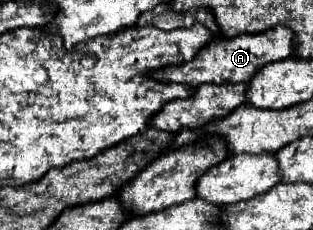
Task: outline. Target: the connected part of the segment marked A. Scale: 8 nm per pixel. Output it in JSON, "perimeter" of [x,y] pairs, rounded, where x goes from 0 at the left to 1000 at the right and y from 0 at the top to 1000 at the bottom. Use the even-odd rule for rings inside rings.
{"perimeter":[[[879,113],[834,148],[770,148],[757,165],[706,165],[636,217],[636,235],[578,287],[521,296],[489,313],[508,348],[565,357],[610,383],[642,365],[744,365],[744,357],[796,357],[847,278],[911,261],[936,243],[936,130],[917,113]]]}

